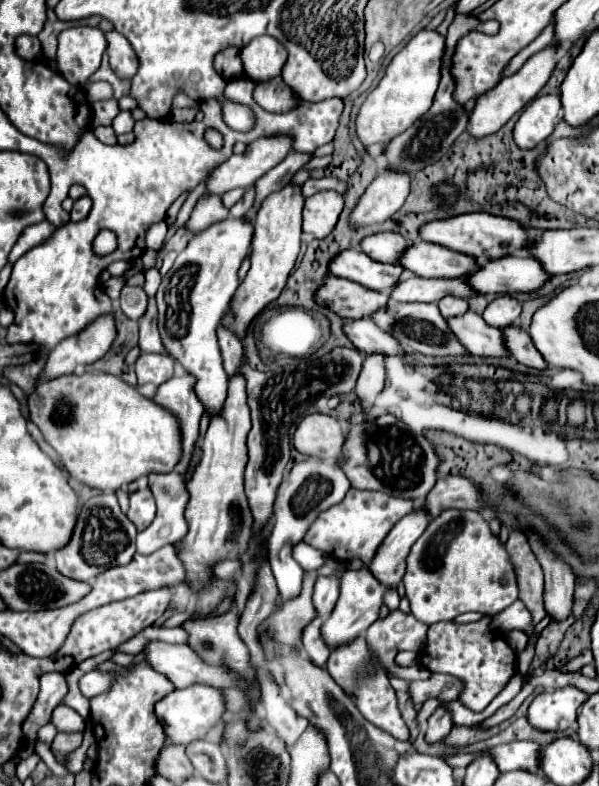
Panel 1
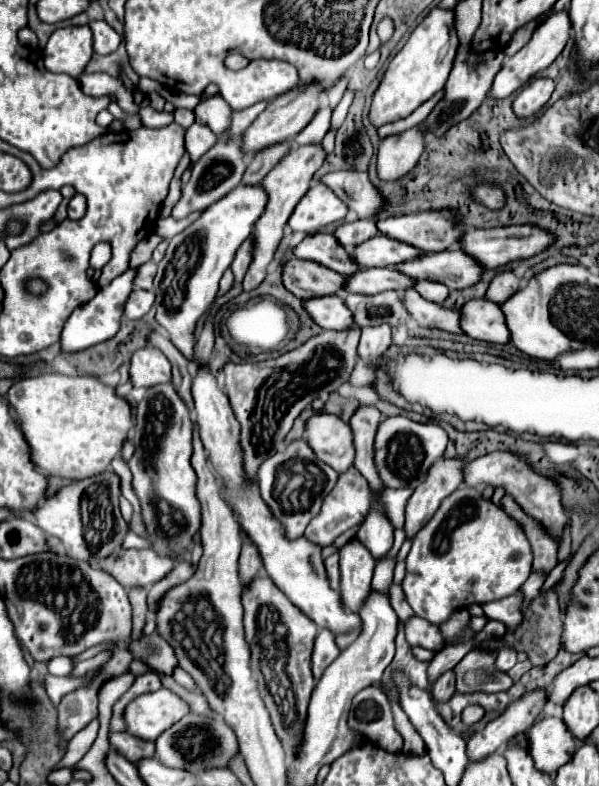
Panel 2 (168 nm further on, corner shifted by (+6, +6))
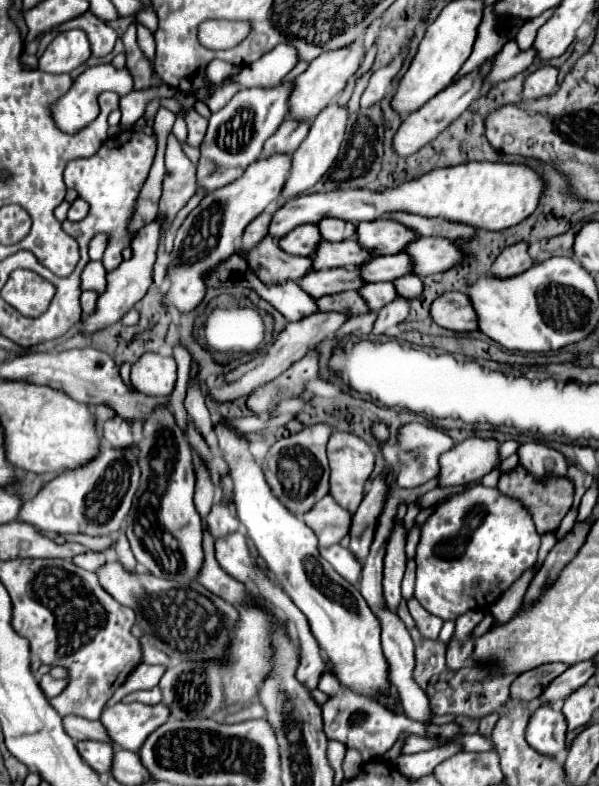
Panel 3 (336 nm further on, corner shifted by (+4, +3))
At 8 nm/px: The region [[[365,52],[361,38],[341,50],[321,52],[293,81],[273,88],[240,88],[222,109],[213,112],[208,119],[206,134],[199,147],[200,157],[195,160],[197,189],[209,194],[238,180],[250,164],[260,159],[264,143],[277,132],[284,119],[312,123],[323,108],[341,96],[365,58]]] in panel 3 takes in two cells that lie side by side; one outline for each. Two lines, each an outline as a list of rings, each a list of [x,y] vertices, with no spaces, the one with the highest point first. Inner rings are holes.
[[[363,39],[349,44],[346,48],[332,52],[321,52],[320,56],[310,62],[309,66],[293,79],[293,88],[288,98],[288,113],[285,119],[297,122],[312,123],[323,108],[335,103],[341,96],[347,82],[357,72],[365,58]]]
[[[293,81],[273,88],[243,88],[239,89],[222,109],[213,112],[208,119],[208,126],[200,149],[200,157],[196,159],[196,186],[197,189],[204,190],[206,194],[213,190],[220,189],[224,185],[231,184],[233,180],[244,175],[246,168],[256,162],[261,157],[264,143],[281,126],[288,113],[288,98],[293,88]]]

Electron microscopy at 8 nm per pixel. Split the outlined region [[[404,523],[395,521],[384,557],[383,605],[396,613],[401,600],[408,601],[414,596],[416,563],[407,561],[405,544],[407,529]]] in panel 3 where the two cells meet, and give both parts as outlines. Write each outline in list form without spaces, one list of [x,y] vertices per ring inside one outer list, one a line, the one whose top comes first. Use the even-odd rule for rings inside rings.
[[[395,521],[384,557],[383,569],[383,605],[396,613],[402,598],[401,582],[406,569],[407,558],[405,544],[407,529],[404,523]]]
[[[414,560],[407,561],[405,573],[401,582],[401,595],[406,601],[414,596],[416,567]]]

